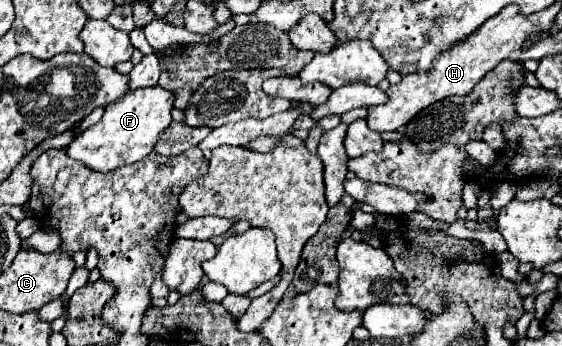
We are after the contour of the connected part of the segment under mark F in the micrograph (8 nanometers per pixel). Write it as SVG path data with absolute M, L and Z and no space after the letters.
M158 85L154 87L144 87L144 89L134 89L130 91L124 99L110 103L104 111L104 117L80 133L66 153L82 161L86 167L94 171L112 171L130 163L136 163L138 159L144 159L156 145L160 133L172 123L172 109L174 109L174 93L166 91Z

